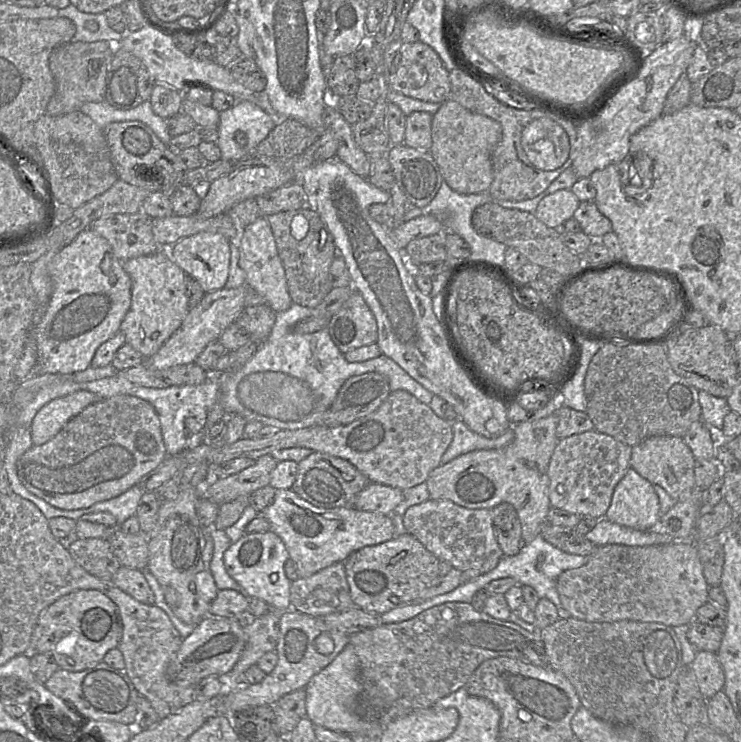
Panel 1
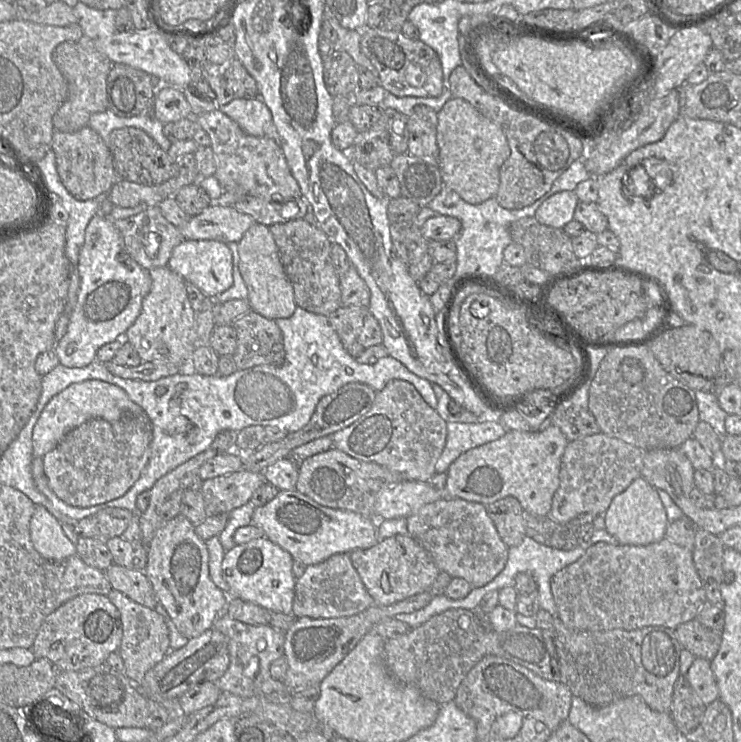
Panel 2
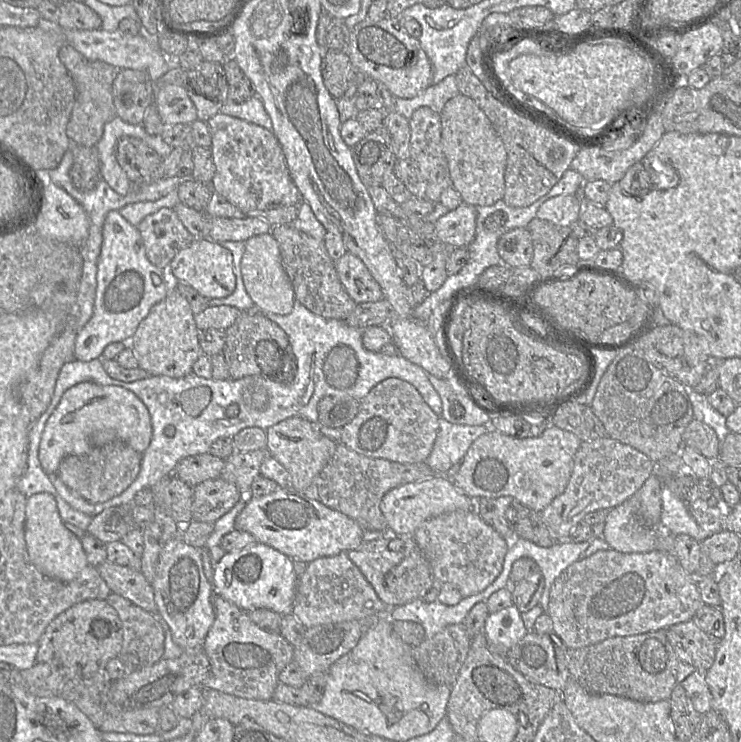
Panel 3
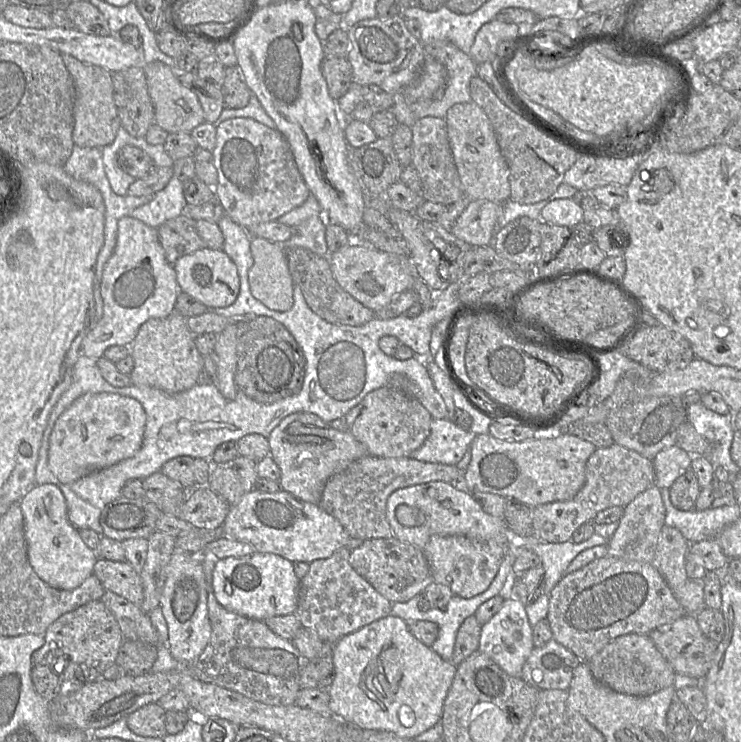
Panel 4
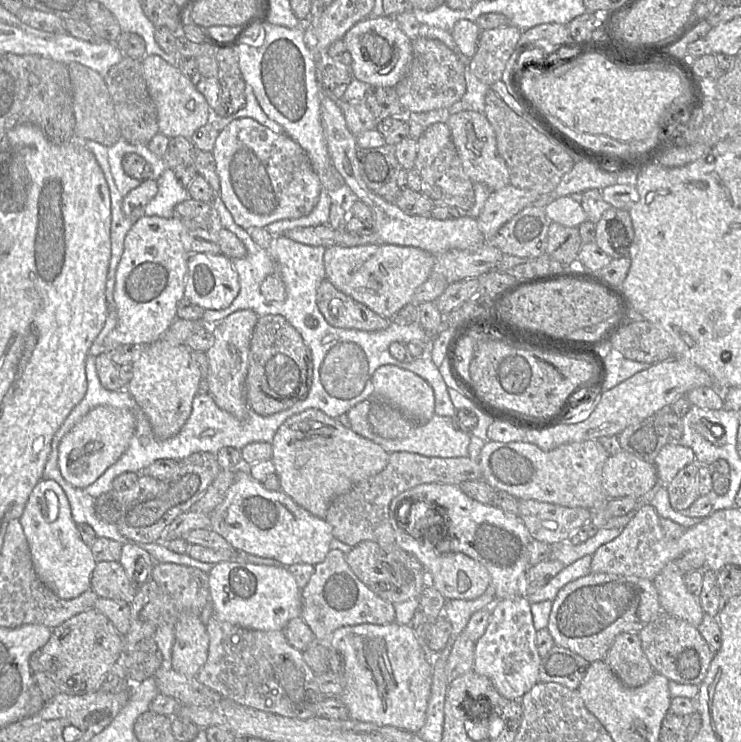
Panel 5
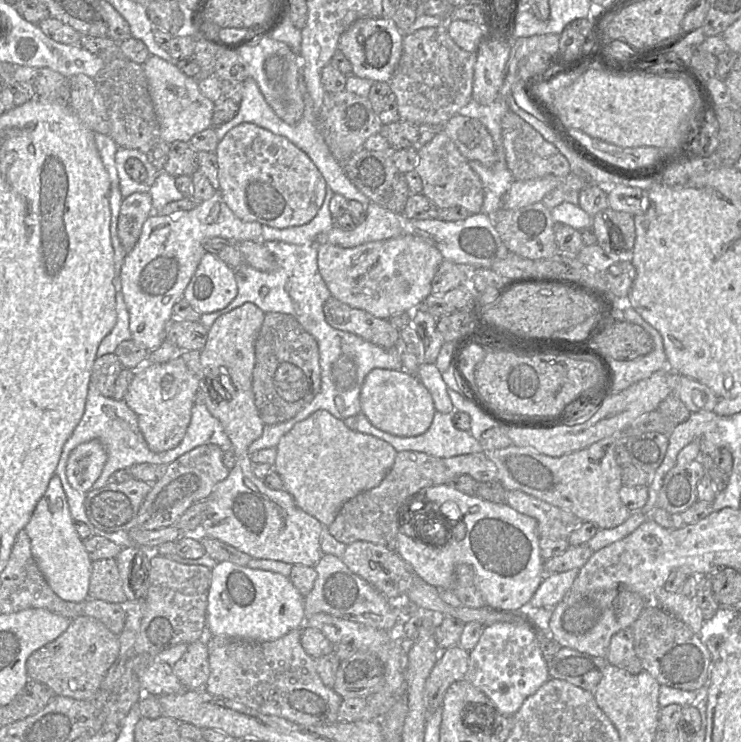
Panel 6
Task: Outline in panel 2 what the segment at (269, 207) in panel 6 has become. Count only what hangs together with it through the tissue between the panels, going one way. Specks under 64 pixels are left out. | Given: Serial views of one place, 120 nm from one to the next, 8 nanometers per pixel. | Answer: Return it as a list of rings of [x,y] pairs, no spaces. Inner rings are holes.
[[[218,109],[193,118],[195,124],[200,126],[210,138],[210,147],[215,157],[214,176],[223,192],[243,193],[271,200],[302,196],[277,140],[268,136],[255,137],[246,134]]]

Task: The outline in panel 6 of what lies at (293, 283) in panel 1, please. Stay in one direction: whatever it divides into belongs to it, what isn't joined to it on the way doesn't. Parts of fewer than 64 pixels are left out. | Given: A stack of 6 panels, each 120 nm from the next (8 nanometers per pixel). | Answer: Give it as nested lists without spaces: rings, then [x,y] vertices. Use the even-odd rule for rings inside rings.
[[[333,296],[325,302],[323,311],[331,327],[355,334],[384,350],[393,348],[399,341],[400,330],[393,327],[388,319],[379,319],[364,310],[350,307]]]

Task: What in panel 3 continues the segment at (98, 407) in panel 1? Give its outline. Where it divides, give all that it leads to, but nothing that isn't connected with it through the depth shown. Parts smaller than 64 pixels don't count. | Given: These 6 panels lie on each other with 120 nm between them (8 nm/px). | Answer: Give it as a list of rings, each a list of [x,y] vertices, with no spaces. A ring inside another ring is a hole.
[[[116,440],[94,446],[86,454],[65,457],[56,474],[71,491],[89,503],[98,504],[119,496],[132,484],[140,472],[141,460],[142,454]]]

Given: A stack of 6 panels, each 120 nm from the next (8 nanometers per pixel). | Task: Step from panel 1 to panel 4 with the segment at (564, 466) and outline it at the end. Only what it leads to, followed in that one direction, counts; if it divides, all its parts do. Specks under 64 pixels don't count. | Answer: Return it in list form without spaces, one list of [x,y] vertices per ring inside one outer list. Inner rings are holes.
[[[614,443],[613,445],[611,445],[610,447],[607,447],[607,448],[597,448],[595,450],[595,452],[589,457],[589,459],[586,463],[585,483],[584,483],[583,487],[580,489],[580,491],[572,499],[566,500],[566,501],[556,501],[556,502],[545,503],[545,504],[542,504],[542,505],[532,508],[533,525],[534,525],[534,529],[535,529],[535,538],[537,538],[540,541],[548,542],[548,543],[564,543],[566,541],[572,541],[571,539],[572,539],[574,532],[583,523],[585,523],[587,521],[592,521],[596,525],[596,523],[594,522],[594,518],[596,517],[596,515],[600,511],[605,510],[609,507],[613,507],[613,506],[625,507],[632,500],[634,500],[640,493],[642,493],[643,491],[645,491],[646,489],[648,489],[649,487],[654,485],[654,483],[655,483],[655,473],[654,473],[653,462],[651,460],[643,457],[642,455],[640,455],[636,451],[627,449],[623,446],[616,444],[616,443]]]

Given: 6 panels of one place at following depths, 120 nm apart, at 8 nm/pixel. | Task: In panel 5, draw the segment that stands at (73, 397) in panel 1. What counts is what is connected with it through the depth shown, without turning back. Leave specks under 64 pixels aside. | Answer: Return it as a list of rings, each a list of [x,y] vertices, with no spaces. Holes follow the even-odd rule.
[[[104,405],[92,409],[64,435],[60,442],[58,467],[63,478],[80,489],[93,484],[126,451],[135,427],[135,416],[127,409]]]

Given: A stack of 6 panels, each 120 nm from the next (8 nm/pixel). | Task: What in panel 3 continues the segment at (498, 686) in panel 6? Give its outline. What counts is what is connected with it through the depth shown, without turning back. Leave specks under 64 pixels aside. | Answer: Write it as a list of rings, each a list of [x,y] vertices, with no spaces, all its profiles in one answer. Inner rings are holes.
[[[512,604],[488,615],[484,633],[492,648],[500,654],[506,653],[528,633],[521,614]]]

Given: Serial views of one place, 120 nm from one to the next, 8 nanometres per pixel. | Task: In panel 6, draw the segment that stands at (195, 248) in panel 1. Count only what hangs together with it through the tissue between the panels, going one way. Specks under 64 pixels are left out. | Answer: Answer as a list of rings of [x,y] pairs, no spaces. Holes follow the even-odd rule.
[[[206,252],[182,298],[201,314],[206,314],[228,306],[236,297],[237,289],[235,270]]]

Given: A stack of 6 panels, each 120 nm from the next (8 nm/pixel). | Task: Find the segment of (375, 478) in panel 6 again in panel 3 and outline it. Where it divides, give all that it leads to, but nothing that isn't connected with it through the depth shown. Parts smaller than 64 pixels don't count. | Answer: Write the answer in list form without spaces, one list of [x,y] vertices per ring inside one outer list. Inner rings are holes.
[[[303,417],[288,418],[266,430],[267,447],[271,457],[280,462],[291,476],[291,485],[289,489],[303,493],[313,482],[315,477],[322,471],[332,458],[337,443],[324,436],[319,429],[318,423],[311,423]]]

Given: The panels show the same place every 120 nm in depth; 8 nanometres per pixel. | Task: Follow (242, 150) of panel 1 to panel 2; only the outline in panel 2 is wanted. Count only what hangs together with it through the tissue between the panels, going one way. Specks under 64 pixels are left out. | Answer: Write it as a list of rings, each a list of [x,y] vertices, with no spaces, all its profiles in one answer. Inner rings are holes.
[[[260,97],[233,98],[218,110],[232,119],[246,134],[263,137],[268,136],[278,141],[277,129],[272,115]]]

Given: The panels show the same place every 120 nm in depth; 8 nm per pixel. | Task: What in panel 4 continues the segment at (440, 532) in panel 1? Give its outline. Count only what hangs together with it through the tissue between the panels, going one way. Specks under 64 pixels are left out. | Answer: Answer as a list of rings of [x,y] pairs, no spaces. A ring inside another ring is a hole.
[[[433,535],[423,551],[433,581],[449,587],[455,596],[465,599],[480,595],[490,587],[504,558],[482,550],[482,544],[460,535]]]

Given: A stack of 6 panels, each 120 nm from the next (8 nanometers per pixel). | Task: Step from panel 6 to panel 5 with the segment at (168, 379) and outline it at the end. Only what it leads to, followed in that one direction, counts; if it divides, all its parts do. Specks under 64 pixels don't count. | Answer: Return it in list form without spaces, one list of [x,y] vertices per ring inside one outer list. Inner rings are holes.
[[[159,339],[140,346],[132,362],[132,379],[125,389],[147,416],[155,437],[165,440],[176,435],[189,418],[193,399],[202,390],[202,377],[187,345]]]

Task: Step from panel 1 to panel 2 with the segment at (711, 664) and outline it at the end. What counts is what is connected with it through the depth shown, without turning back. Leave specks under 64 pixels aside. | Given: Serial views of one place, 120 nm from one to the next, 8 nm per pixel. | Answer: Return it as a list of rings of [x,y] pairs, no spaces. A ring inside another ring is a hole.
[[[697,657],[689,668],[687,677],[705,705],[719,699],[720,690],[711,661]]]

